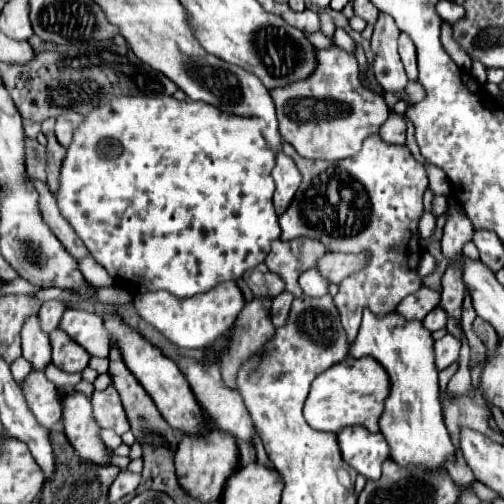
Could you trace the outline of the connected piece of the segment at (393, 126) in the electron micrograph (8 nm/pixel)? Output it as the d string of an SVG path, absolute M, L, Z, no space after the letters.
M391 114L387 118L387 122L381 126L379 136L387 144L405 144L405 122L403 122L403 118L397 114Z

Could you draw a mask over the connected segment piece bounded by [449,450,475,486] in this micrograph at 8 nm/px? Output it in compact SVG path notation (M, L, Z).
M457 450L457 466L453 466L453 470L449 470L449 476L457 482L457 484L463 484L463 486L467 486L469 482L473 482L475 478L473 478L473 472L469 470L469 466L463 462L463 458L461 458L461 452Z

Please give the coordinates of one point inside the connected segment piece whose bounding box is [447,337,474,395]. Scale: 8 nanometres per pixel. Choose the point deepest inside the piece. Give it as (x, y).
(461, 383)

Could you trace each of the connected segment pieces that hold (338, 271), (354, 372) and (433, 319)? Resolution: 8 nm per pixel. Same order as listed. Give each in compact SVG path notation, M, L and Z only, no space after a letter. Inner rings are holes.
M325 254L317 262L315 268L331 284L339 284L349 274L361 270L361 266L365 266L365 262L367 262L367 256L365 254Z
M347 356L343 362L337 362L335 366L325 370L325 374L321 374L311 384L303 414L309 426L321 432L339 434L345 426L363 426L369 432L379 432L377 422L383 412L387 394L389 378L377 360Z
M437 306L435 310L431 310L431 312L425 316L425 320L423 320L423 326L425 326L427 330L435 332L435 330L441 330L441 328L445 328L445 322L447 322L447 312L445 312L441 306Z

